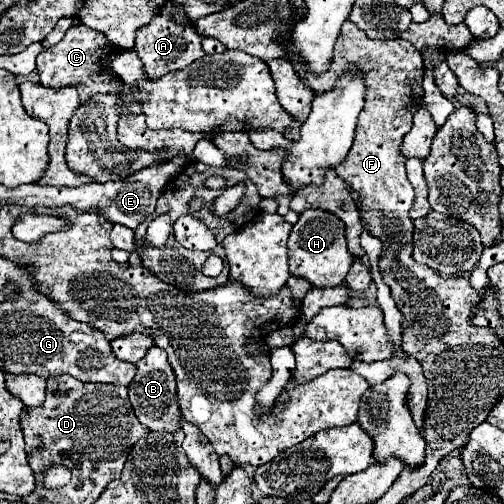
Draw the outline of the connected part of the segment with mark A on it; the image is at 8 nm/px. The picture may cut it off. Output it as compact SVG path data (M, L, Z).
M155 16L155 20L147 28L141 28L137 32L133 50L143 60L145 72L151 80L165 76L167 72L181 70L205 54L201 48L201 36L195 32L195 26L193 24L179 24L167 16Z

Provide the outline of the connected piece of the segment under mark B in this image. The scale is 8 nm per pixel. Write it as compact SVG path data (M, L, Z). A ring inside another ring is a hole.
M153 346L143 360L137 364L137 374L133 382L129 384L129 400L135 410L137 420L149 428L159 432L177 432L181 428L179 424L179 402L177 402L177 386L175 386L175 374L167 362L167 352Z

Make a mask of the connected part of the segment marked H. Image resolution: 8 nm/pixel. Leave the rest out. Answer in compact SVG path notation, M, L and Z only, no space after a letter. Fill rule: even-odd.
M307 210L299 216L297 224L291 230L287 248L289 248L291 276L303 278L315 288L333 288L333 286L343 284L343 280L355 260L347 252L343 222L339 222L339 218L335 218L331 212L323 212L323 210Z

